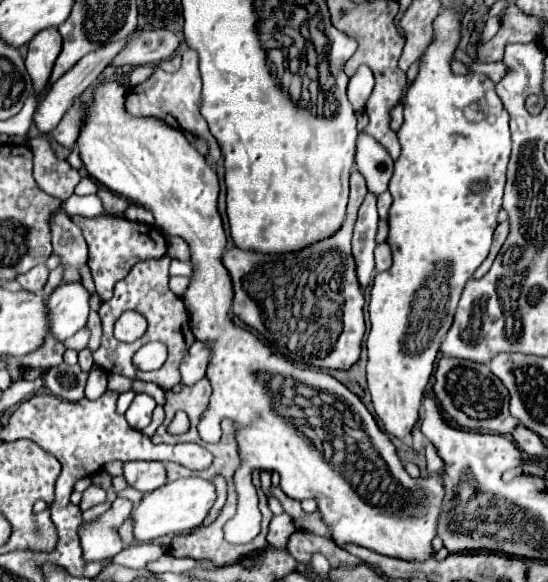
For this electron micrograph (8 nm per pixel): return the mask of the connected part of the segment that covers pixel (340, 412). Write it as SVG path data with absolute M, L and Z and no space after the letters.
M102 81L100 85L96 85L94 89L94 95L92 95L92 101L86 101L82 105L82 113L84 113L84 123L80 127L80 135L78 135L78 141L76 141L76 147L80 151L80 159L86 167L86 171L90 173L90 177L94 177L96 181L100 181L104 187L108 187L110 191L118 193L118 195L124 195L128 197L130 201L146 207L148 211L152 211L154 219L156 219L156 227L166 235L166 237L172 237L172 235L178 235L182 237L188 245L190 245L190 253L192 253L192 263L194 263L194 277L192 277L192 283L188 287L188 291L184 293L184 305L190 313L190 327L192 327L192 333L198 341L206 341L210 347L212 347L212 361L208 365L208 373L206 377L210 379L212 383L212 397L210 397L210 411L212 413L218 413L220 417L228 417L236 423L238 427L238 447L240 447L240 457L242 457L242 467L238 469L238 479L236 479L236 489L238 489L238 515L248 515L248 489L252 487L252 481L250 481L250 473L252 469L270 469L270 471L278 471L280 473L280 483L282 483L282 491L292 497L292 499L316 499L318 501L318 511L322 513L324 517L324 523L330 527L332 531L332 539L336 545L344 545L344 543L354 543L354 545L360 545L360 547L366 547L370 551L376 551L376 553L382 553L382 555L388 555L388 557L396 557L396 559L404 559L404 561L418 561L418 563L424 563L428 559L432 559L436 555L436 551L432 549L432 539L436 537L436 525L438 525L438 511L442 511L442 471L438 471L436 475L432 477L420 477L420 479L412 479L406 471L404 471L404 465L402 461L398 459L396 455L396 449L392 445L392 441L388 439L388 435L378 427L374 415L366 409L366 405L362 403L362 399L358 399L358 395L354 395L346 385L342 385L338 379L334 379L330 373L326 371L316 371L316 369L308 369L308 367L298 367L298 365L292 365L290 361L278 357L276 353L272 353L270 347L266 347L258 337L254 337L250 331L242 329L242 327L236 327L228 321L228 309L230 309L230 301L232 301L232 283L230 283L230 277L222 265L222 253L224 253L224 247L226 247L226 233L224 233L224 227L222 227L222 219L218 215L218 209L216 209L216 199L218 199L218 177L216 177L216 171L206 163L206 159L194 149L188 145L188 141L184 139L184 135L180 131L174 131L174 127L166 127L166 123L162 123L160 119L140 119L140 117L134 117L126 111L126 91L128 87L124 83L118 83L118 81Z

